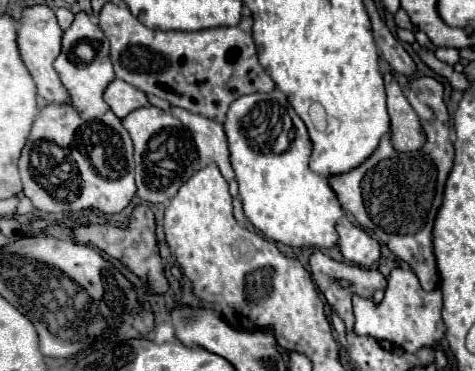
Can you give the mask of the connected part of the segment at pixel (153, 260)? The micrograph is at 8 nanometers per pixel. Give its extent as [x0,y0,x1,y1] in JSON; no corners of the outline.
[73,205,169,293]

